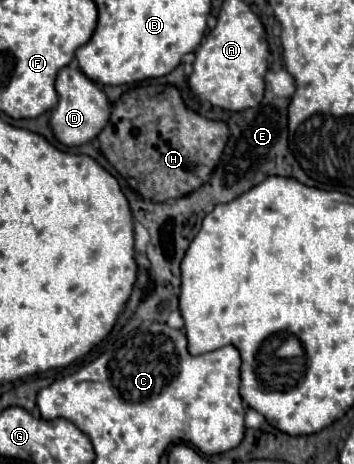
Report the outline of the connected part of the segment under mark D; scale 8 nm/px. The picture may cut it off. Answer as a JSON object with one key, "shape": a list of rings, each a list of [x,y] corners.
{"shape":[[[68,65],[58,73],[56,93],[58,93],[58,105],[52,109],[50,129],[62,145],[80,147],[80,145],[92,141],[108,123],[110,103],[108,103],[104,91],[96,83],[92,83],[80,69],[76,69],[76,65]]]}

